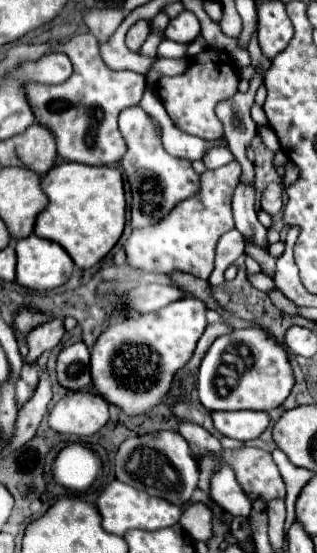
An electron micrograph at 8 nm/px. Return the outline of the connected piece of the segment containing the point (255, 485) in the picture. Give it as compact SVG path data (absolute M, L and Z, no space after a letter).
M237 448L237 450L221 450L219 454L213 452L201 452L199 456L199 466L201 466L201 478L199 478L199 488L209 494L209 484L211 484L211 476L223 466L229 464L235 472L235 478L239 482L239 486L243 488L243 492L251 498L251 500L275 500L275 498L285 498L285 482L281 480L281 474L277 470L277 466L273 464L273 458L269 452L259 450L259 448Z

